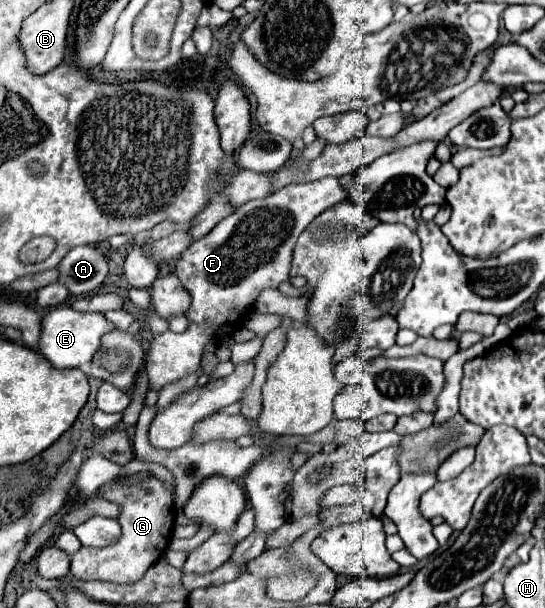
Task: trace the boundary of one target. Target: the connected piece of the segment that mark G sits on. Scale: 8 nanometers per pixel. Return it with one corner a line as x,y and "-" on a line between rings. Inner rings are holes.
154,475
140,485
140,489
128,489
120,485
120,479
112,481
112,485
102,487
106,499
122,505
122,515
118,517
122,525
122,537
118,543
108,545
104,549
82,547
72,555
70,573
78,581
112,581
118,585
136,583
144,577
144,573
164,555
170,543
170,533
174,525
174,497
168,485
158,481
-
170,509
170,517
168,517

